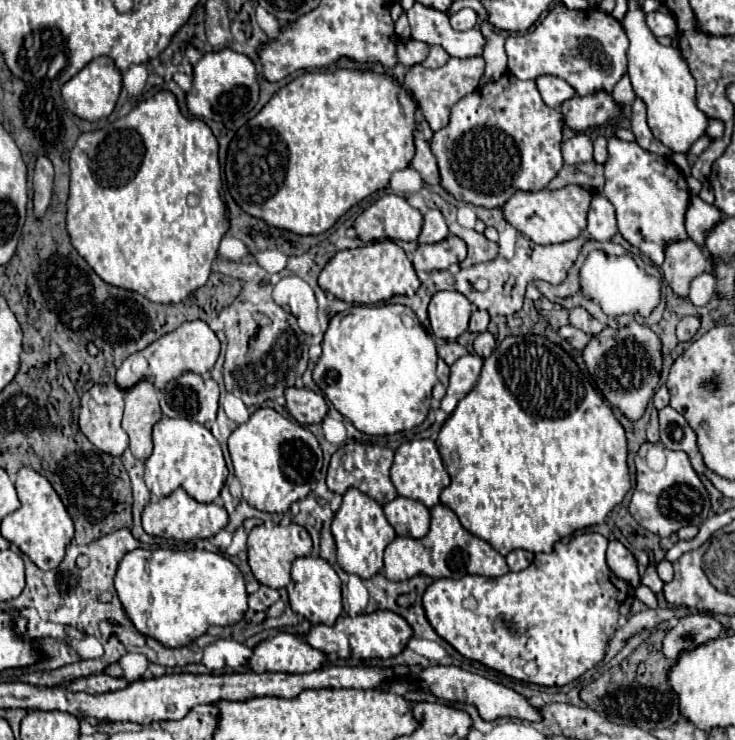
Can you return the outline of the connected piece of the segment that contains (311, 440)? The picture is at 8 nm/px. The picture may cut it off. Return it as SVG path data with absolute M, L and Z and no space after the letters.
M256 409L228 439L234 475L242 485L242 497L258 511L284 513L294 501L304 499L314 489L314 475L322 469L322 449L318 439L300 423L284 419L274 409Z

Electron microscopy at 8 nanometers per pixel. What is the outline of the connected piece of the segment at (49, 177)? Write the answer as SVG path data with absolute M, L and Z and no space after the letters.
M40 155L34 167L34 213L36 217L42 217L50 203L52 183L54 183L54 167L46 155Z

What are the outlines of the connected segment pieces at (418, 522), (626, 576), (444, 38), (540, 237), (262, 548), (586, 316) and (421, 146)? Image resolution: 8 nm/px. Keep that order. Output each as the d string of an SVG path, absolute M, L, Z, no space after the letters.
M396 497L394 501L384 505L384 513L396 535L422 539L430 529L430 509L420 501Z
M610 541L608 551L606 551L606 561L616 579L622 579L632 587L636 587L640 583L636 559L620 541Z
M420 3L408 11L408 21L412 27L412 39L426 45L440 45L450 57L472 57L482 55L484 37L478 29L456 31L450 27L448 15L432 11Z
M562 187L556 191L540 189L540 191L516 191L506 205L502 207L504 219L518 229L522 235L532 239L538 245L564 243L576 239L586 229L586 213L590 207L592 193L582 187Z
M290 523L290 525L258 525L248 535L248 565L254 573L254 577L272 589L286 587L290 583L290 565L296 557L310 555L312 551L312 539L308 531L302 525Z
M584 307L570 309L570 325L574 325L576 329L580 329L588 335L598 335L604 329L604 325L600 321L596 321Z
M420 131L414 133L414 143L416 143L416 155L410 165L422 175L422 179L428 185L440 185L440 171L438 171L436 155L432 153L430 145L426 143L426 139Z

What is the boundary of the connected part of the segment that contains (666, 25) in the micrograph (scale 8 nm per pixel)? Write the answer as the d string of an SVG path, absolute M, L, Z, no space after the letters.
M654 11L654 13L648 13L648 19L646 21L648 21L650 31L656 37L670 37L670 39L676 37L676 21L674 21L672 15Z

